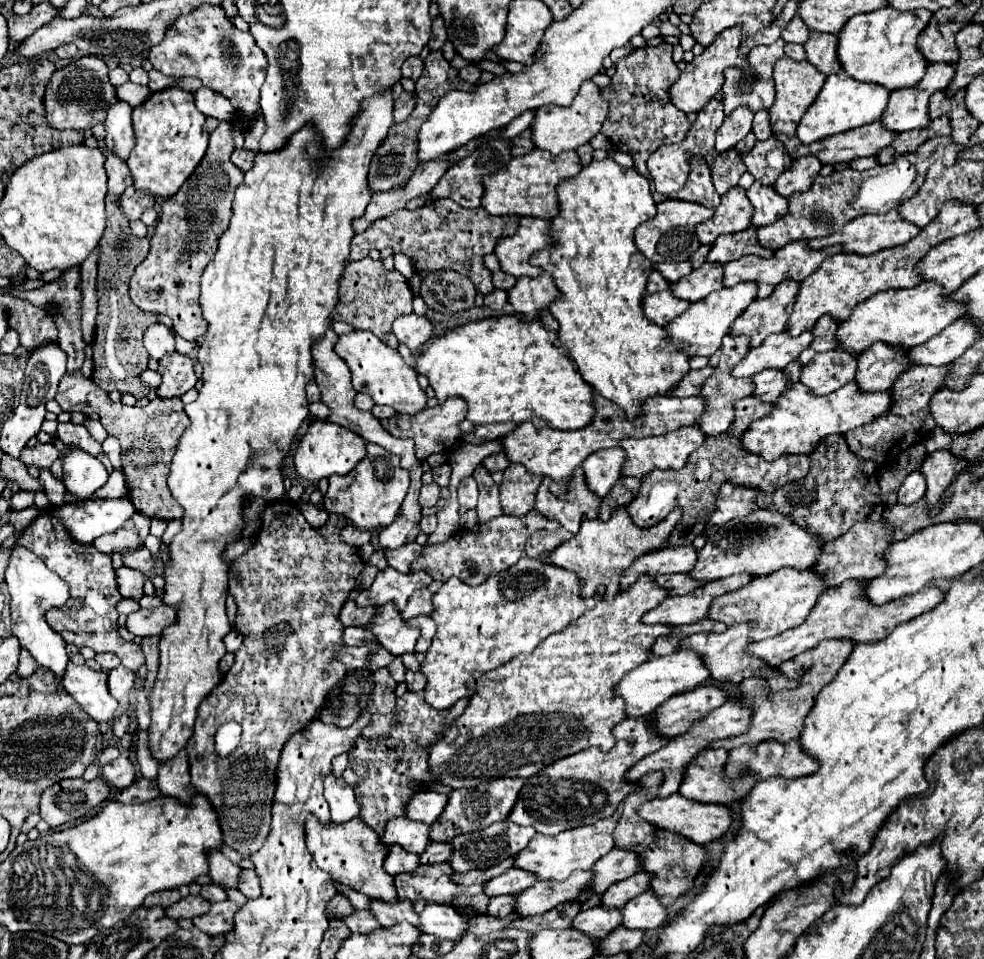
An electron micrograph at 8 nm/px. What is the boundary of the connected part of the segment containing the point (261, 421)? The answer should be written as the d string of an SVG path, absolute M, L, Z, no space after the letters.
M386 89L384 93L376 93L376 97L368 97L368 99L360 101L360 113L352 121L352 129L350 129L348 137L334 151L326 151L326 147L322 143L322 135L316 131L314 125L304 125L300 131L296 131L288 139L284 149L280 149L276 153L258 153L256 161L254 161L254 167L248 173L244 173L244 181L236 189L236 197L234 197L234 205L232 205L234 207L234 215L230 219L230 225L228 225L226 233L218 241L218 251L216 251L212 263L202 273L202 279L200 279L200 287L202 287L200 307L202 307L202 317L204 317L204 321L208 325L208 331L206 331L204 343L198 349L198 361L204 367L204 371L202 371L204 385L202 385L202 389L198 393L198 399L184 407L184 413L190 419L190 427L184 431L184 435L178 441L176 453L174 453L172 463L170 463L170 475L168 475L168 489L170 489L172 497L182 505L184 517L182 517L182 531L178 535L174 535L174 539L170 541L170 563L166 563L164 571L162 571L162 577L164 577L164 597L162 597L162 603L174 607L178 615L176 615L176 623L166 627L164 633L160 635L160 667L158 667L158 677L156 677L154 689L148 695L148 701L150 701L148 749L150 749L152 757L158 763L166 763L172 755L176 755L180 749L186 747L188 739L192 737L198 705L222 681L220 661L222 661L222 657L226 653L226 647L224 647L222 639L230 633L230 621L228 621L228 615L226 615L228 569L230 569L230 565L228 565L228 561L224 561L222 553L224 553L224 547L228 543L234 543L234 541L242 539L242 531L244 531L242 509L244 509L246 503L250 503L256 497L274 497L274 499L278 499L284 493L282 461L288 455L300 425L310 415L308 413L308 399L306 399L306 385L310 381L314 381L314 373L312 373L312 345L314 345L314 341L324 337L326 329L332 323L330 315L332 315L332 309L336 307L340 277L342 277L342 273L346 269L346 259L348 259L348 253L350 253L350 241L356 235L354 229L352 229L352 221L356 217L362 217L362 213L364 213L364 209L366 209L366 205L368 205L368 201L372 197L372 191L368 189L368 165L370 165L372 157L376 155L376 149L380 147L380 141L384 141L384 135L396 123L394 117L392 117L392 109L394 109L392 89Z

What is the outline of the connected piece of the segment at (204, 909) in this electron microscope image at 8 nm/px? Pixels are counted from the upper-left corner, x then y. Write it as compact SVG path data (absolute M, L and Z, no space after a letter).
M188 895L188 897L182 897L178 903L174 903L172 907L166 907L164 915L170 919L194 919L198 915L208 913L208 909L210 909L210 903L204 897Z

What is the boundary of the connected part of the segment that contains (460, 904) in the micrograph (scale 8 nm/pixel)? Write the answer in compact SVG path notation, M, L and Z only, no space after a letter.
M440 863L440 865L420 865L420 869L414 869L412 873L400 873L394 877L394 885L396 885L396 893L400 899L408 899L408 901L430 901L430 903L442 903L442 905L452 905L454 909L462 911L464 907L476 907L476 909L486 909L488 905L488 897L482 891L482 885L456 885L450 881L450 877L454 875L454 871L450 869L450 865Z

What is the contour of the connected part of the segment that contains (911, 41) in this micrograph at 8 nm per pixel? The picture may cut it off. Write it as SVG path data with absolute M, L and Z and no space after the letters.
M892 7L854 15L844 25L844 31L838 33L836 55L842 65L842 71L850 73L858 81L882 85L888 91L916 85L920 77L924 77L928 67L926 59L916 47L916 39L928 25L930 17L932 13L928 9L898 11Z

